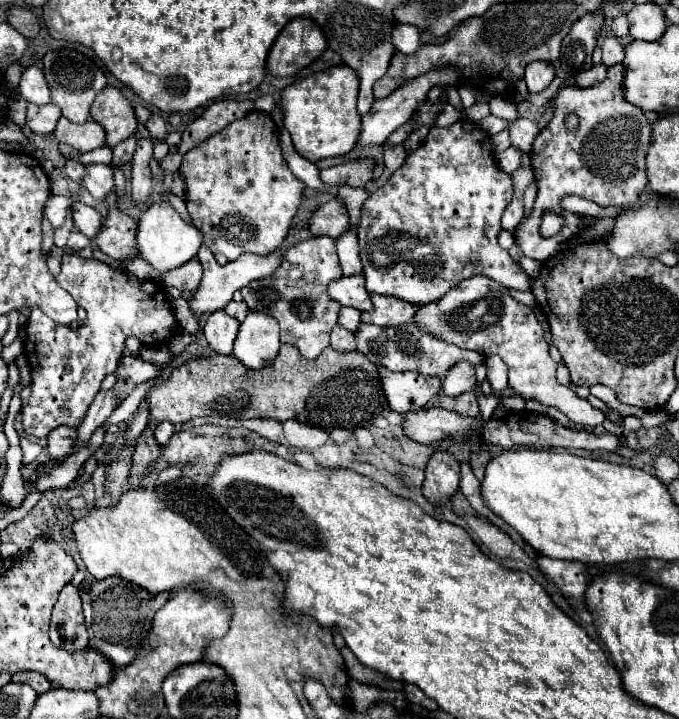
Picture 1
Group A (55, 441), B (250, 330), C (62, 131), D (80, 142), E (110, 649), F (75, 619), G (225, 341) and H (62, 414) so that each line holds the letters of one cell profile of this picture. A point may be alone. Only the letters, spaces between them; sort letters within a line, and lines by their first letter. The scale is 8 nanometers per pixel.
A
B
C D
E
F
G
H

